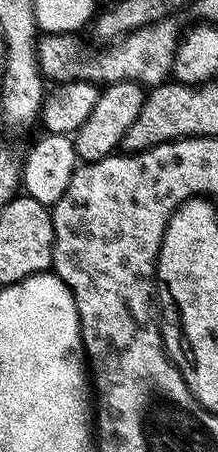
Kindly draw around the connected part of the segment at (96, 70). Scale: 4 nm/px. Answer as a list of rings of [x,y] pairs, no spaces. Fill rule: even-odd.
[[[168,16],[164,20],[158,20],[149,26],[139,27],[137,31],[126,33],[116,42],[106,45],[101,52],[86,48],[81,36],[71,32],[44,33],[38,44],[39,71],[52,83],[63,83],[65,81],[88,80],[91,83],[115,84],[117,81],[133,81],[146,87],[154,87],[162,83],[171,73],[175,58],[178,38],[182,33],[180,17]]]

